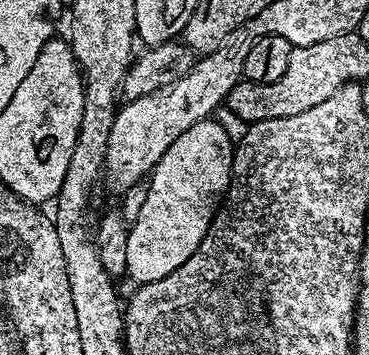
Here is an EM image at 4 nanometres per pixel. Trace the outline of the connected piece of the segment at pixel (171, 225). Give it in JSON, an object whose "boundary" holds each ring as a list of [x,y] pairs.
{"boundary":[[[211,117],[192,125],[160,157],[145,184],[146,196],[138,207],[138,216],[128,227],[126,275],[134,278],[135,284],[160,281],[160,277],[176,273],[196,253],[230,187],[235,146],[222,124]]]}

